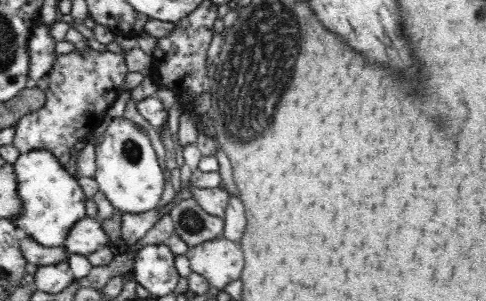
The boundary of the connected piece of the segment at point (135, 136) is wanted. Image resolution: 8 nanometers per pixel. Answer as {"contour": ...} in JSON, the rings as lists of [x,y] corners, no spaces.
{"contour":[[[116,118],[95,145],[95,180],[115,209],[123,213],[146,213],[158,207],[164,191],[164,174],[150,138],[138,130],[130,120]]]}

